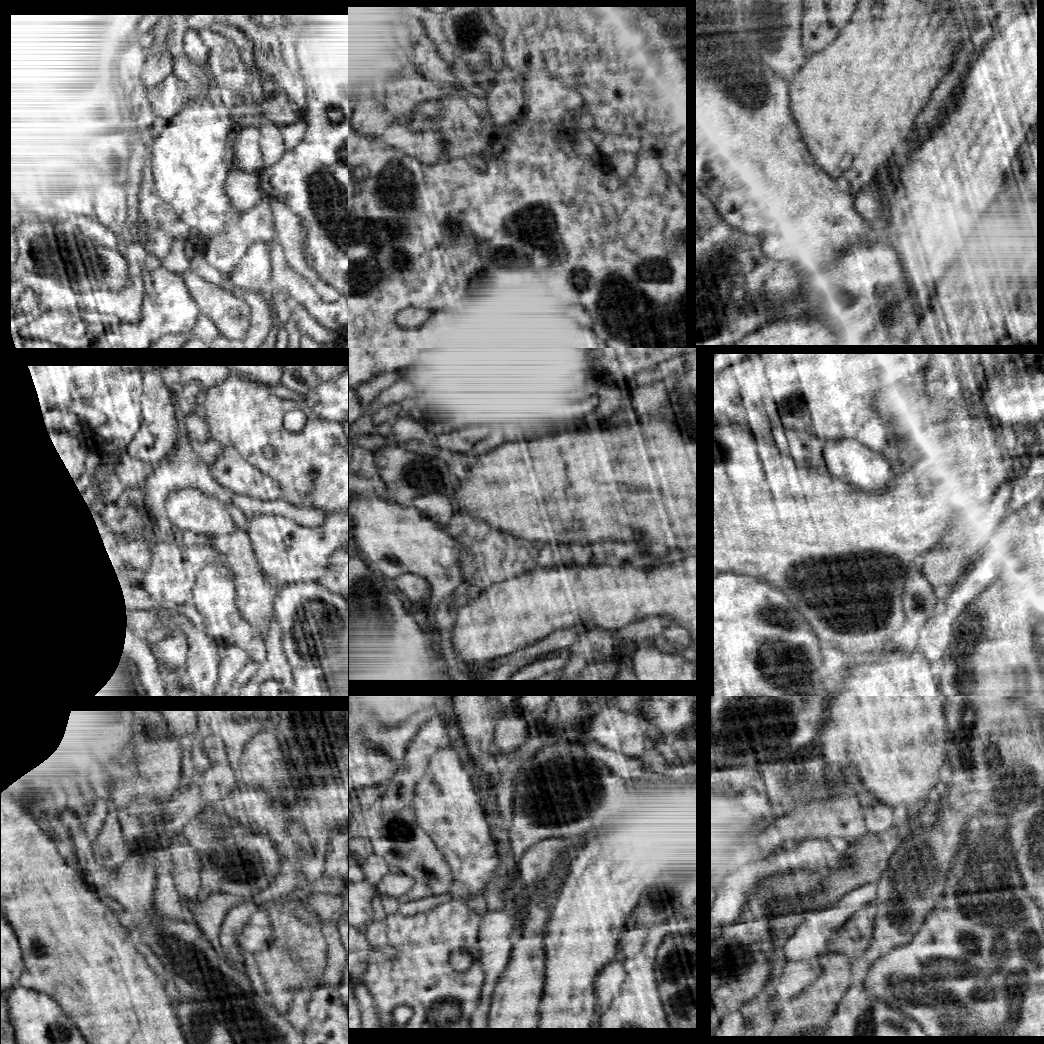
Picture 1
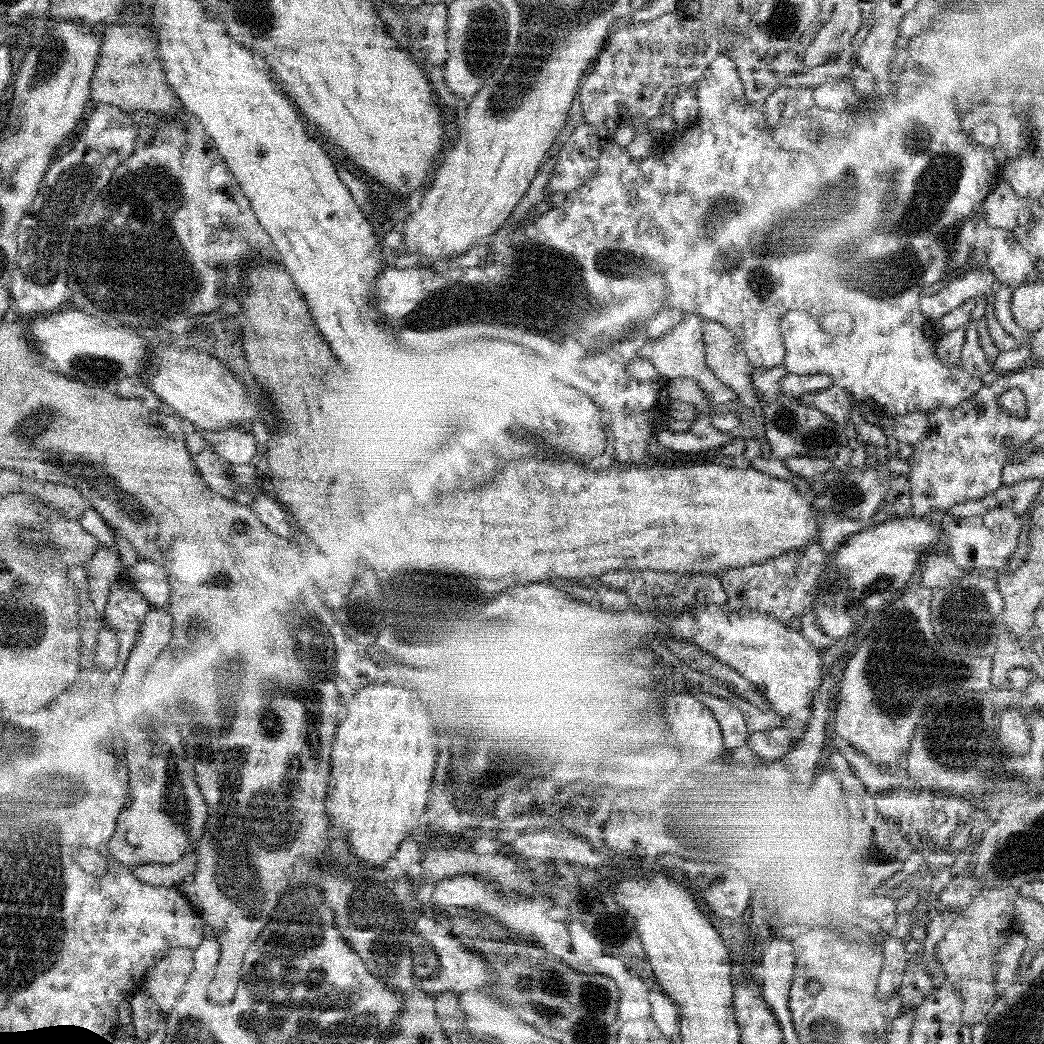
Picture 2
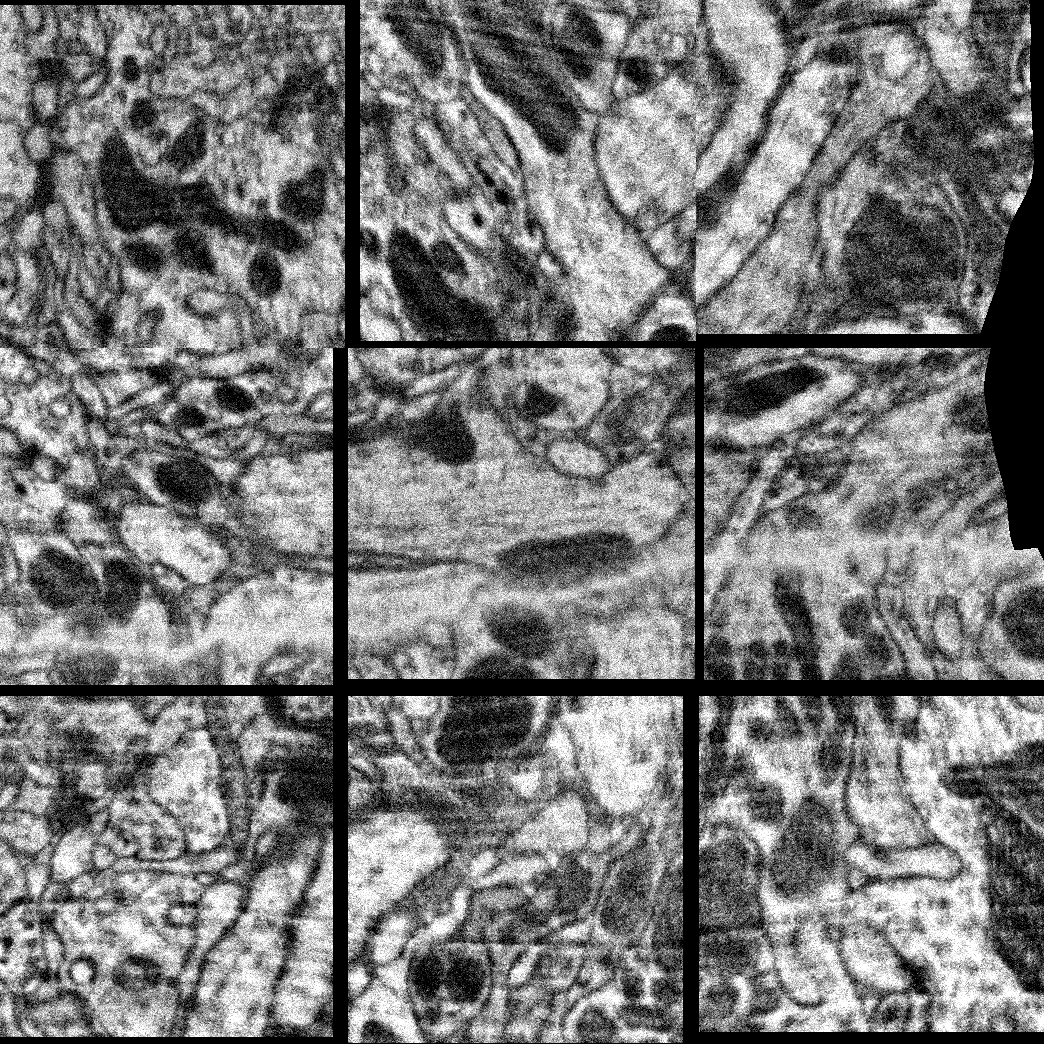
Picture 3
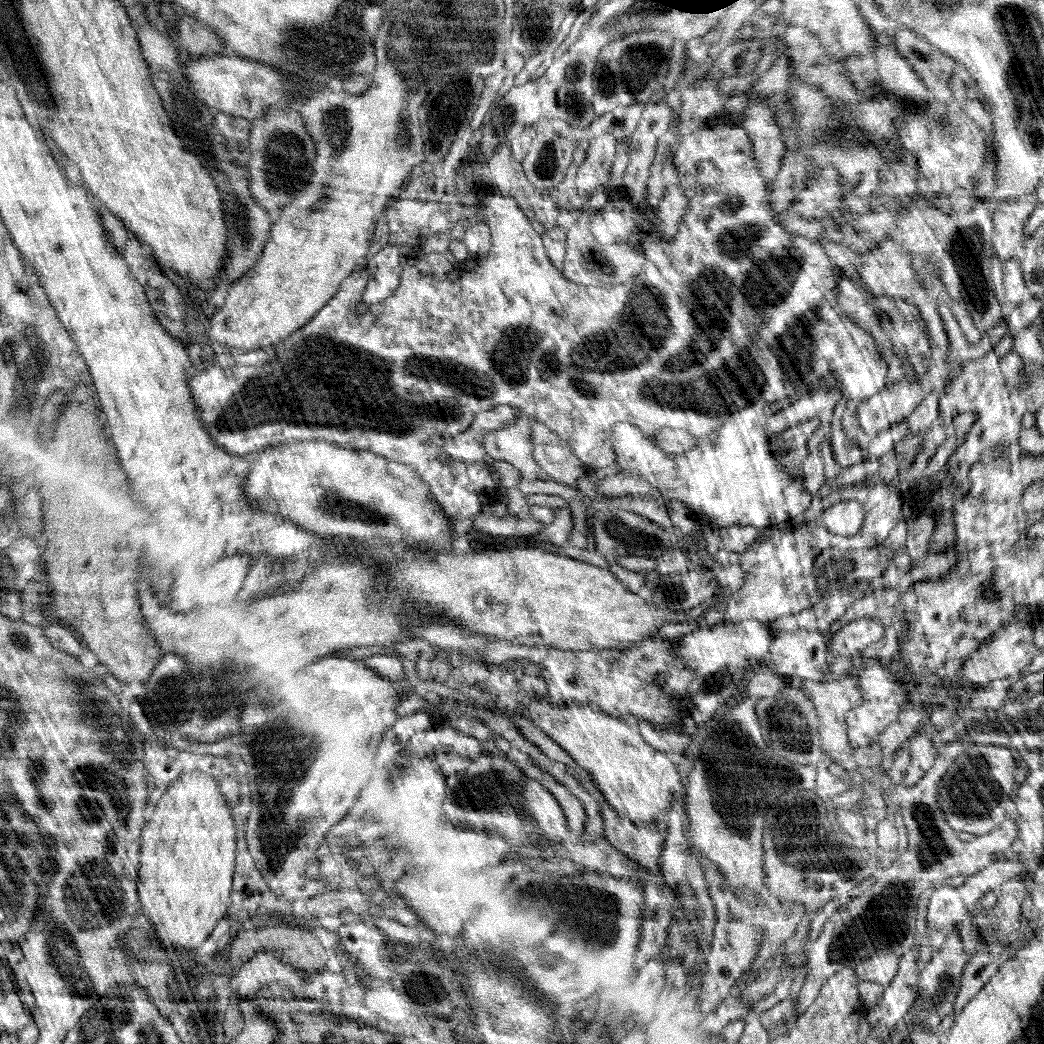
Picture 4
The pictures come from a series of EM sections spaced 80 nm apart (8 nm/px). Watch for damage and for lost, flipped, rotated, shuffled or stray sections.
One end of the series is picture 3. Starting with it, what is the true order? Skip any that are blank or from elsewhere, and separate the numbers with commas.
3, 1, 2, 4

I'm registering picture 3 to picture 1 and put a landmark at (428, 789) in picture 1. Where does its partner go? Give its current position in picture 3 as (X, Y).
(173, 761)

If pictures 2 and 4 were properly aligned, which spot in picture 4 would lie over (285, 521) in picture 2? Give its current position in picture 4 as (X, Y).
(62, 638)

